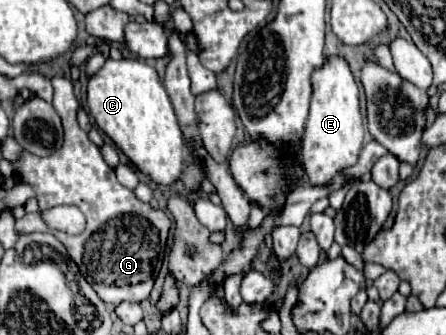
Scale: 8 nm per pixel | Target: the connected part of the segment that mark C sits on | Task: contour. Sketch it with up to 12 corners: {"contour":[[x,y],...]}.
{"contour":[[107,59],[89,79],[95,123],[157,185],[185,145],[157,71]]}

